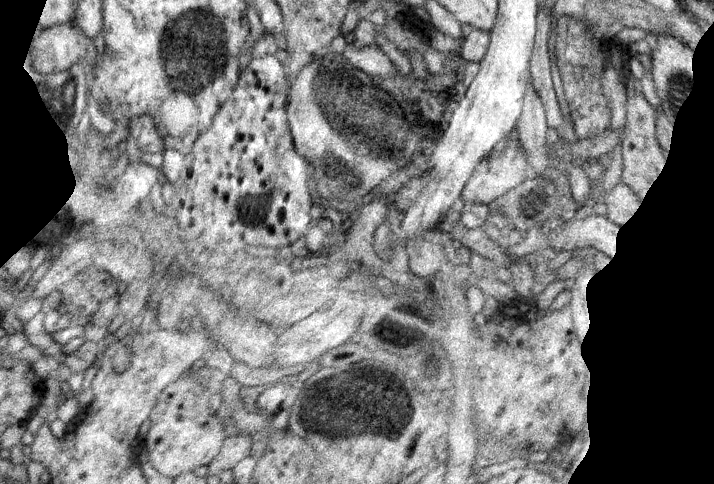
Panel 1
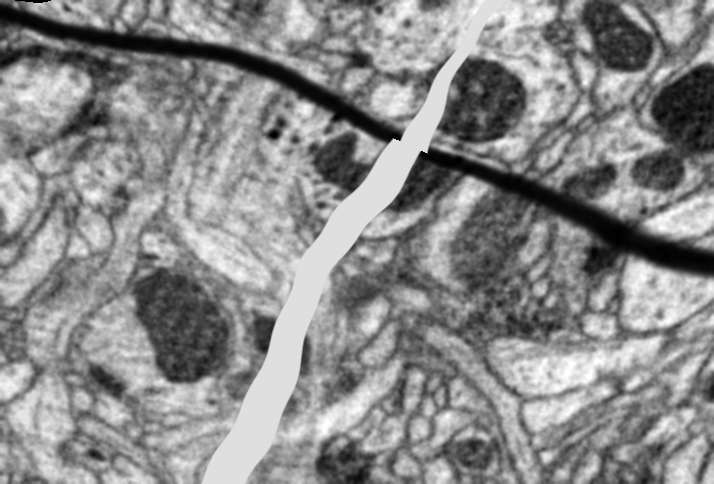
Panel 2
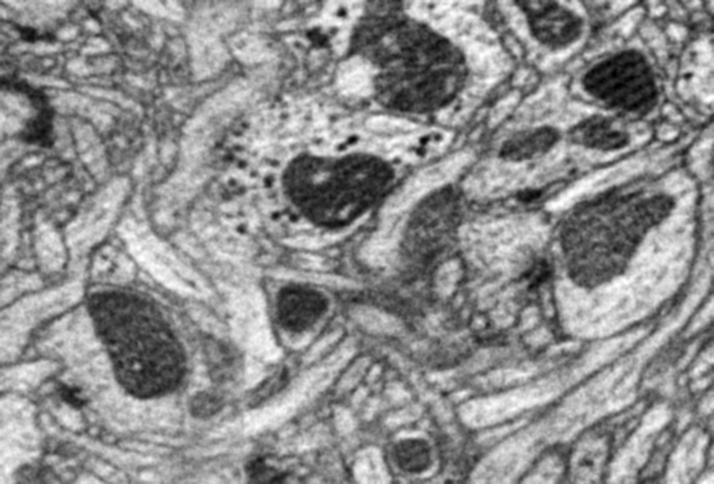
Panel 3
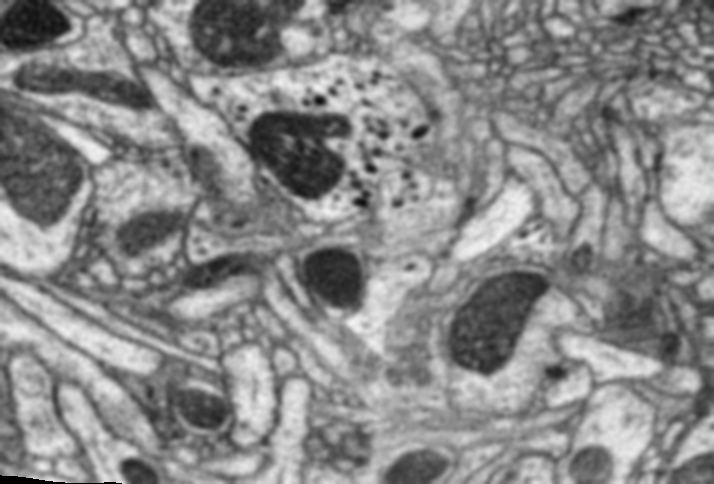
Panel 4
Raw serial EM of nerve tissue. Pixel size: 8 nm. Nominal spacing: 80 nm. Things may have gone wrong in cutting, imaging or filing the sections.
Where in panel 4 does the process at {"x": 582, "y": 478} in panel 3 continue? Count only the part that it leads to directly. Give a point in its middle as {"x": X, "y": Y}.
{"x": 30, "y": 387}

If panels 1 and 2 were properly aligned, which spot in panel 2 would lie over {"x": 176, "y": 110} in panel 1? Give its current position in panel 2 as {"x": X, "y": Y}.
{"x": 397, "y": 98}

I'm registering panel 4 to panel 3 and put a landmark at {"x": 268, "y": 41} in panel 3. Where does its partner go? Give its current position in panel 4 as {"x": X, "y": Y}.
{"x": 384, "y": 7}

